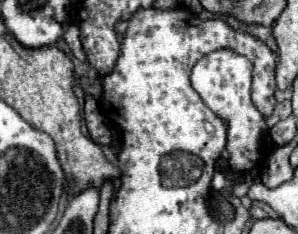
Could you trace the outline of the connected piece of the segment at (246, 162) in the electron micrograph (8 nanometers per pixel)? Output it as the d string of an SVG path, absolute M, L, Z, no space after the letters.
M218 49L212 51L208 55L204 55L192 69L192 87L194 91L200 95L200 99L226 123L228 129L228 137L226 137L226 151L230 155L230 169L234 173L250 173L254 171L258 175L260 171L260 161L262 161L262 153L260 153L260 145L262 145L262 137L268 131L266 119L264 115L256 109L256 105L250 99L250 91L252 91L252 61L248 61L248 57L234 53L232 49Z

